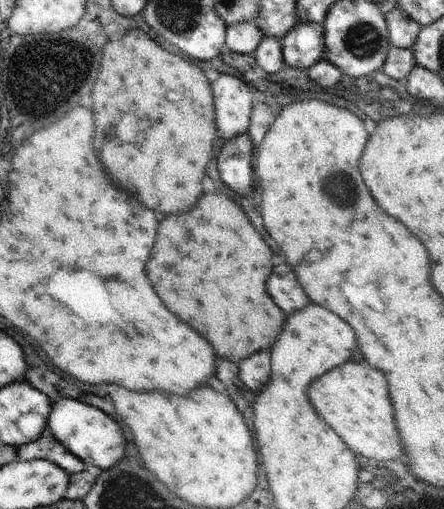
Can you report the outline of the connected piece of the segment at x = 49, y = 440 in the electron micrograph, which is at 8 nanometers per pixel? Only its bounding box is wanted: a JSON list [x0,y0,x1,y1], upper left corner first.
[16,429,85,476]

